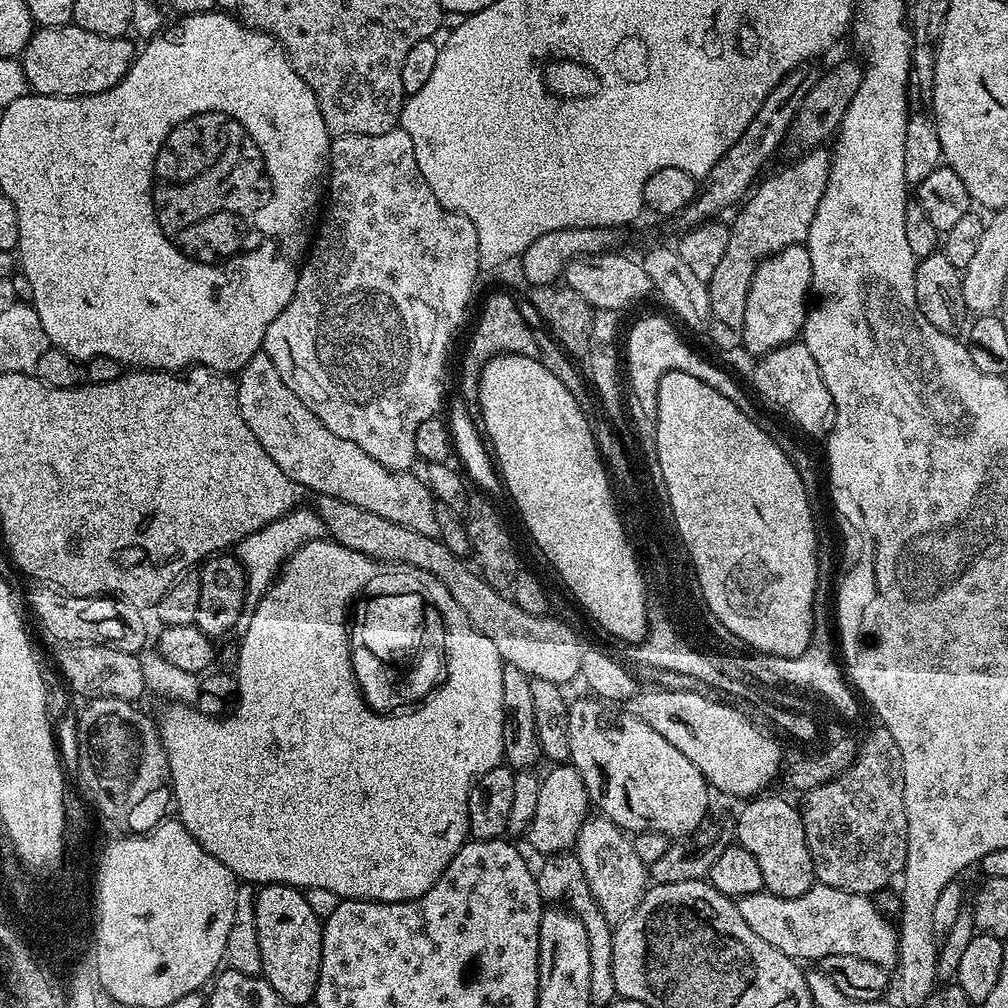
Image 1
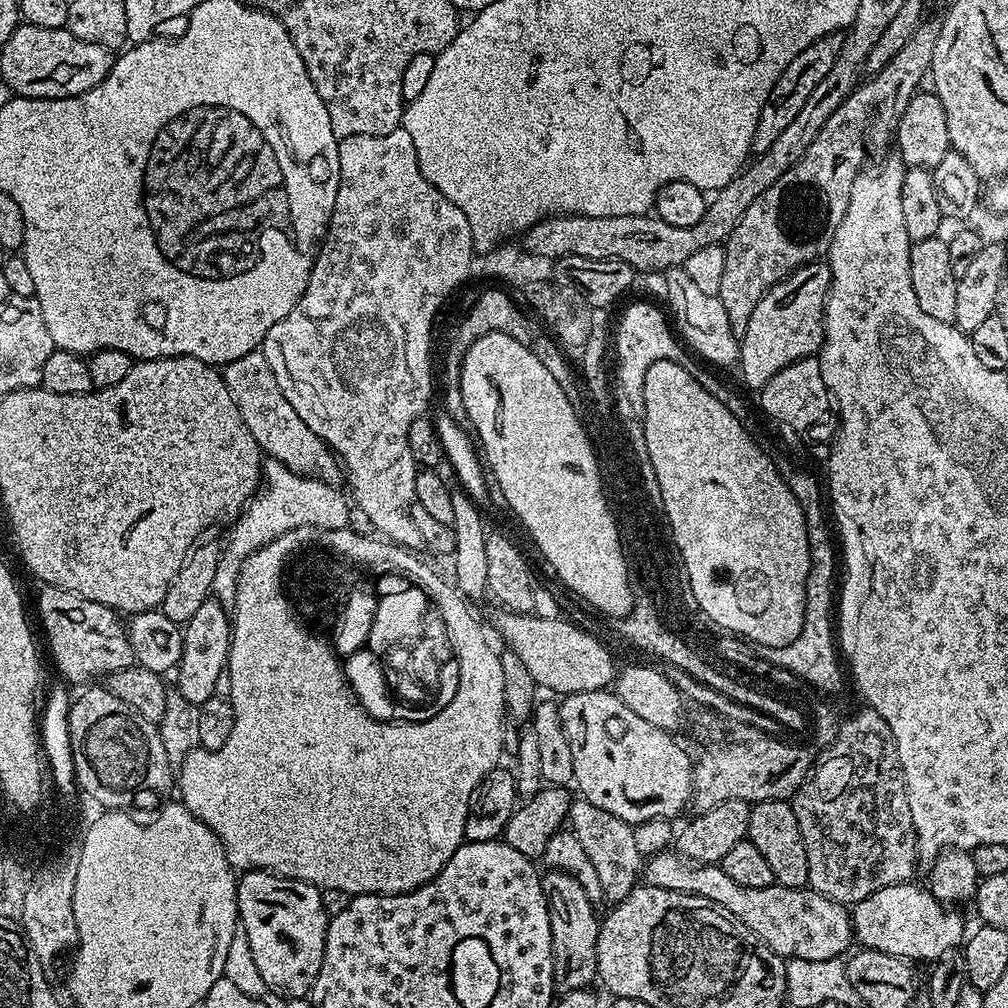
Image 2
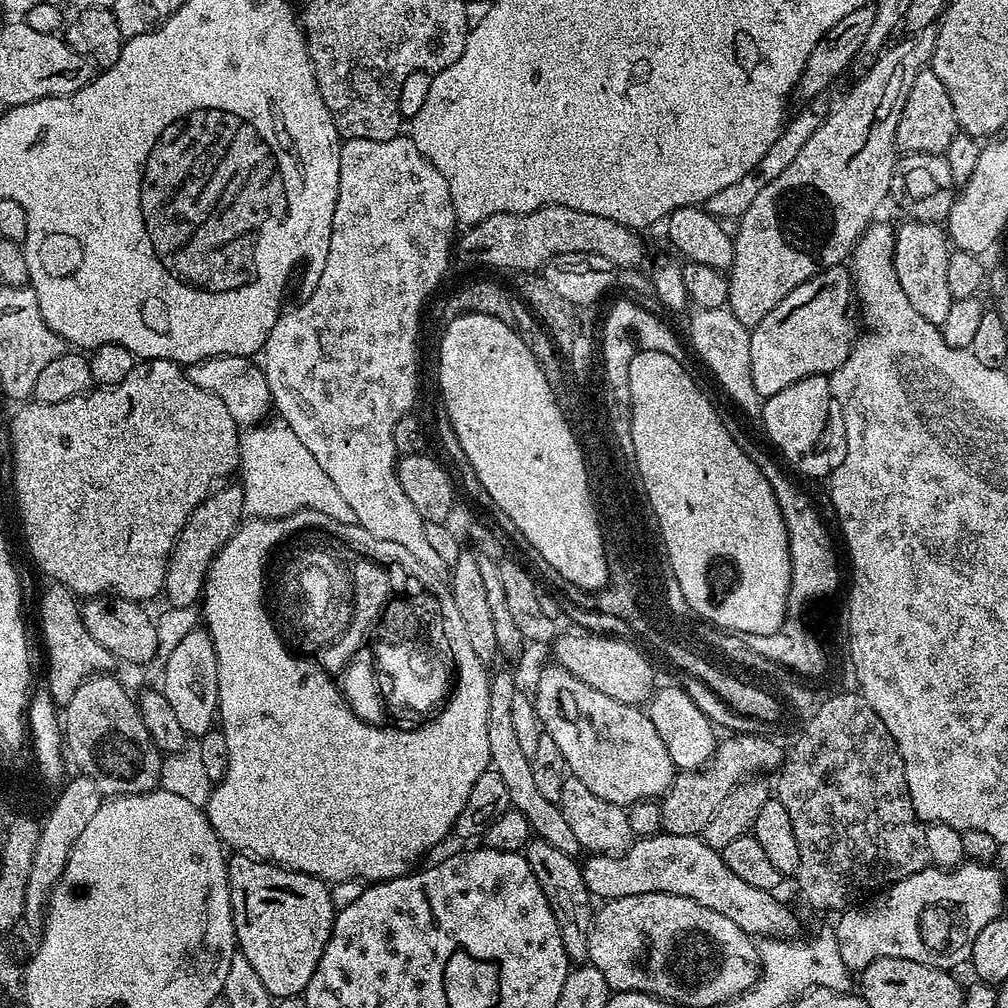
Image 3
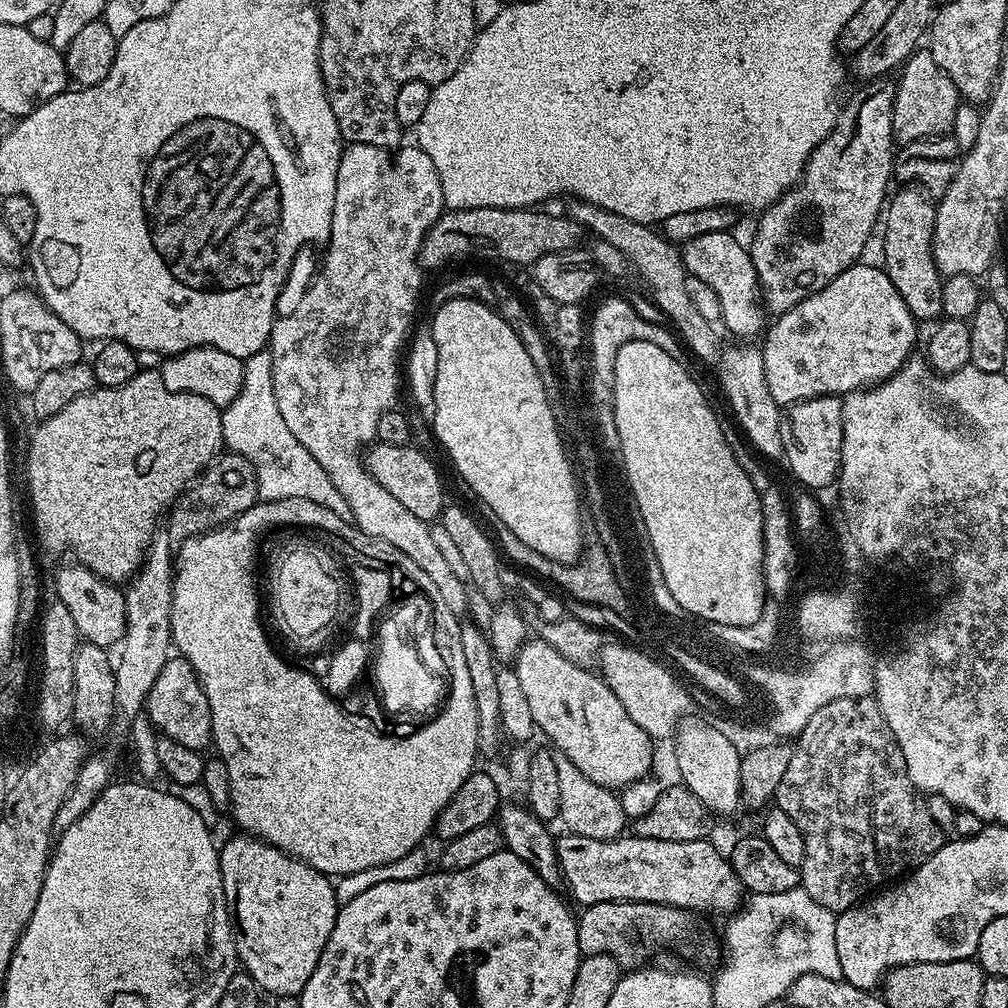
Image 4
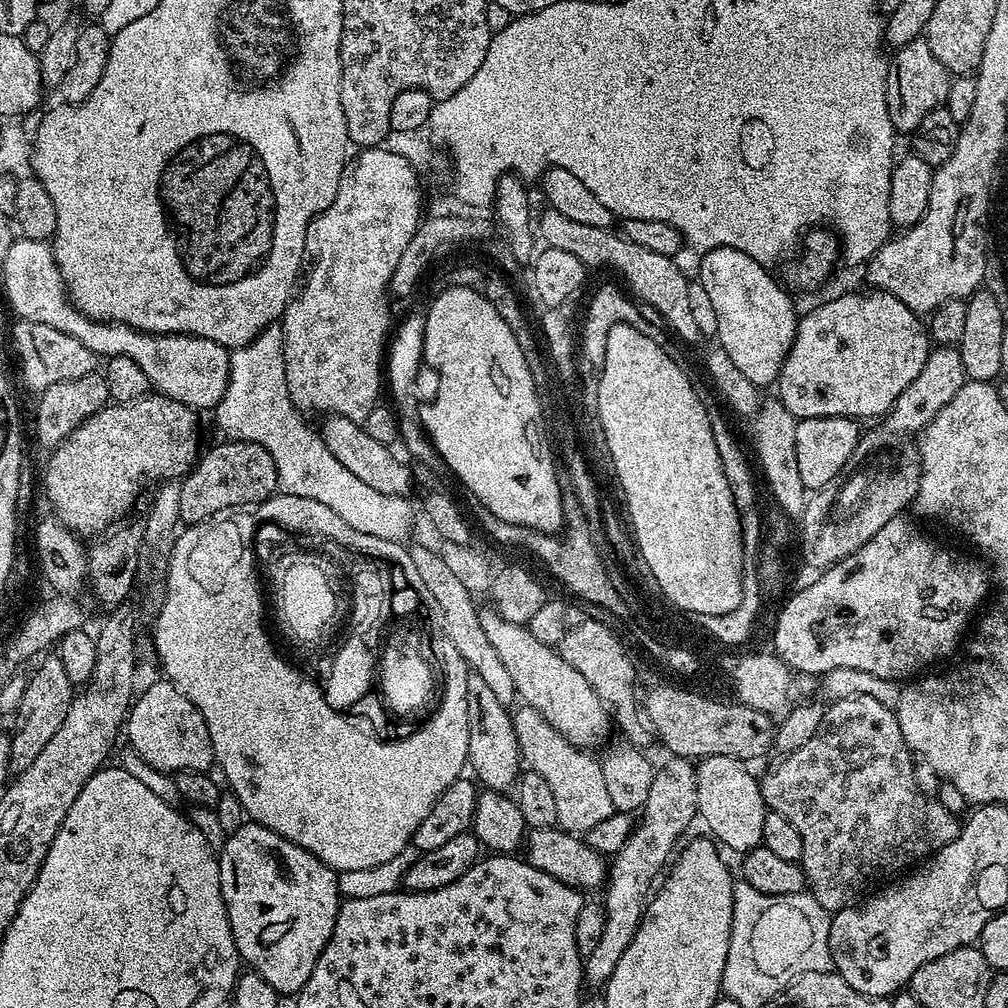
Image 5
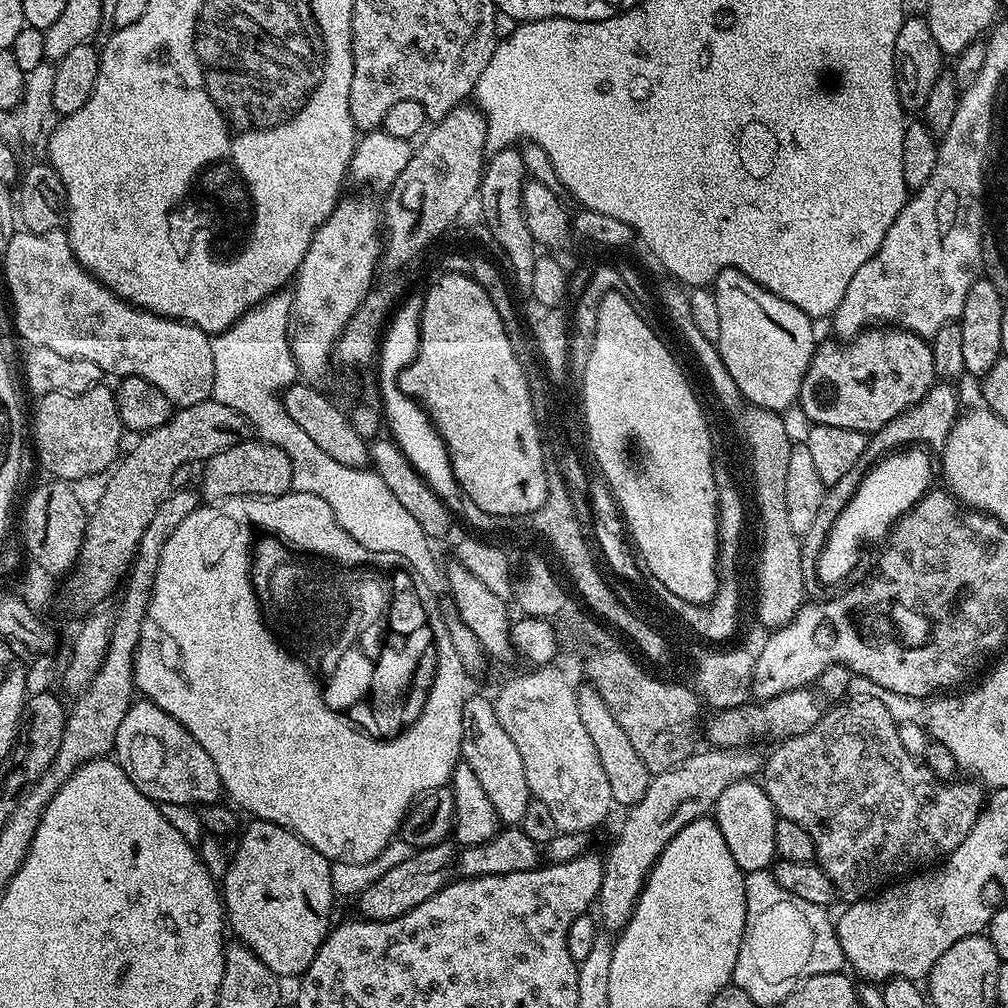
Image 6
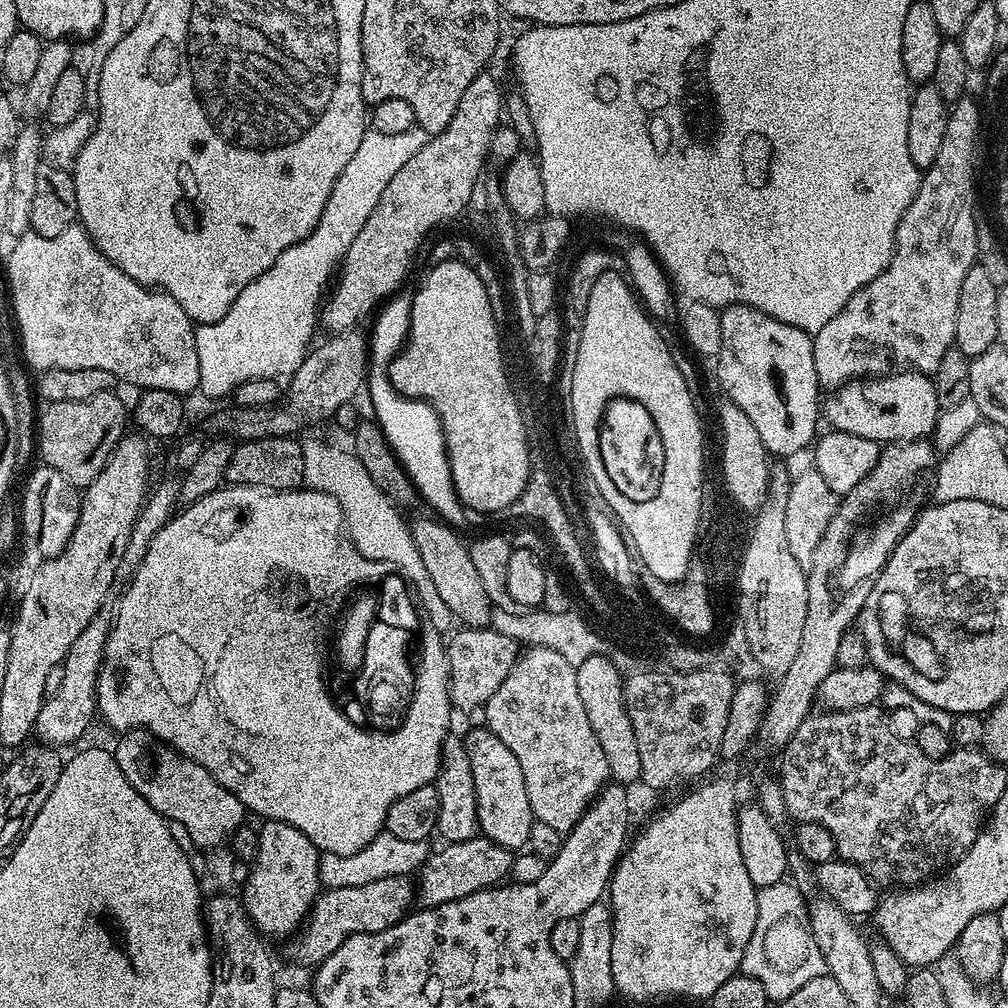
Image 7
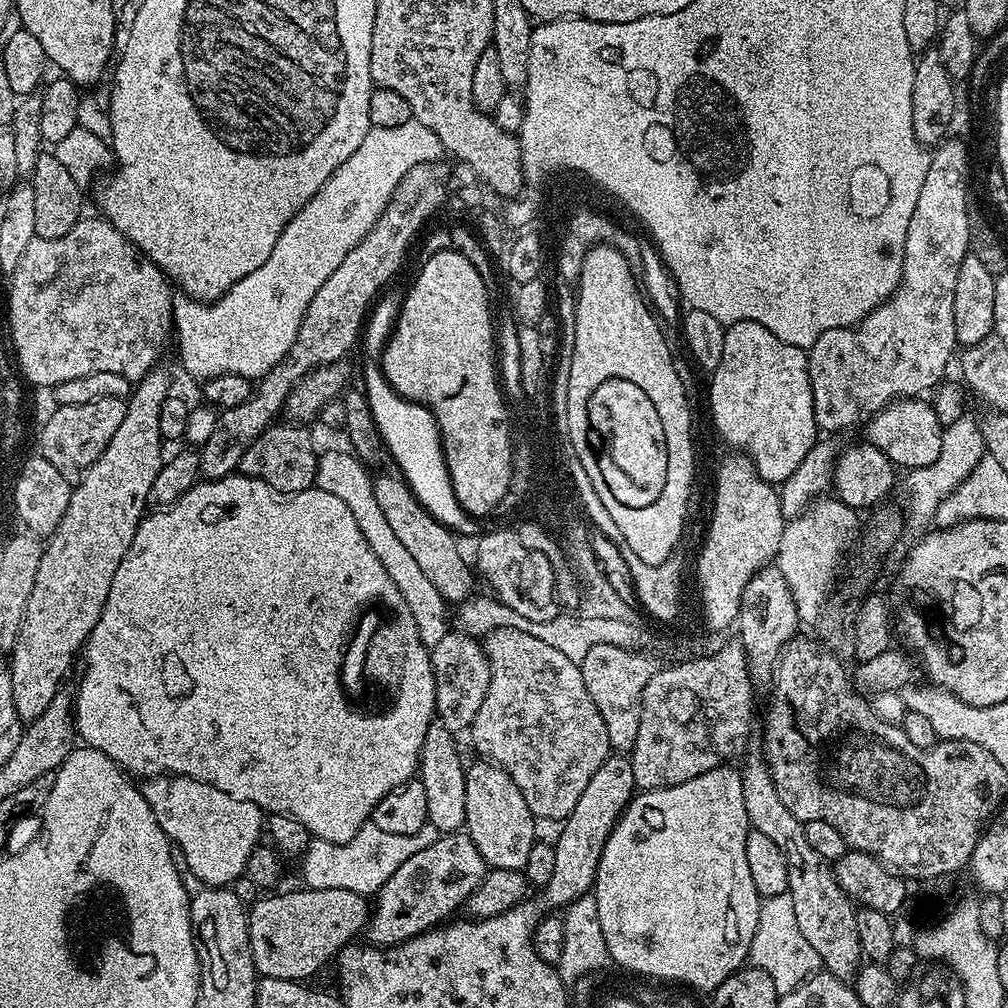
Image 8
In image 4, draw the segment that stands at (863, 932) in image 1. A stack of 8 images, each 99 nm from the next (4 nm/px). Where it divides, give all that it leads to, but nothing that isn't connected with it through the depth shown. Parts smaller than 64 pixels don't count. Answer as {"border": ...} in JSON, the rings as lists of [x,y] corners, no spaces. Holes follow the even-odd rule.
{"border":[[[562,834],[556,836],[556,853],[558,854],[558,866],[562,877],[563,887],[568,887],[567,895],[580,903],[580,906],[589,904],[597,904],[598,902],[610,902],[611,900],[637,900],[638,902],[646,902],[647,904],[669,904],[671,908],[682,908],[691,910],[693,913],[699,912],[725,912],[731,914],[739,909],[742,903],[742,889],[740,879],[732,872],[731,859],[726,858],[711,844],[711,839],[695,840],[694,842],[662,842],[658,838],[642,838],[631,834],[621,834],[614,840],[599,840],[598,838],[582,838],[571,834]]]}

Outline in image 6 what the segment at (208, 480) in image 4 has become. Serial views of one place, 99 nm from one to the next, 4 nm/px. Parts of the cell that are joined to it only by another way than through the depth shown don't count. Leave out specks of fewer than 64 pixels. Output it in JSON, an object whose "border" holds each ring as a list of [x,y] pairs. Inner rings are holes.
{"border":[[[259,438],[243,440],[238,446],[230,446],[230,450],[214,454],[214,458],[207,460],[203,468],[202,492],[212,502],[227,500],[231,496],[281,496],[284,492],[292,491],[290,454]]]}

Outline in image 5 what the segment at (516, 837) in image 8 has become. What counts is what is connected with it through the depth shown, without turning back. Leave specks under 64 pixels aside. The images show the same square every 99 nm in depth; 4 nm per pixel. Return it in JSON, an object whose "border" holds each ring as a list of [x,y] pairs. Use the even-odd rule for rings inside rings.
{"border":[[[469,671],[466,678],[466,710],[468,711],[468,763],[471,775],[485,789],[501,794],[509,791],[508,787],[517,783],[522,772],[522,757],[518,738],[514,734],[512,717],[509,709],[498,702],[495,694],[482,682],[481,675]]]}

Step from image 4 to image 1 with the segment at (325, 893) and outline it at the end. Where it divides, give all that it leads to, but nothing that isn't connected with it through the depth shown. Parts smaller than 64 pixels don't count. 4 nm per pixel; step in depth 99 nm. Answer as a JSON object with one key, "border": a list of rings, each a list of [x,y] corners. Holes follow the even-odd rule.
{"border":[[[266,884],[256,893],[258,946],[262,950],[262,975],[284,999],[285,1005],[304,1004],[316,995],[322,958],[321,917],[310,910],[307,895],[288,884]]]}

